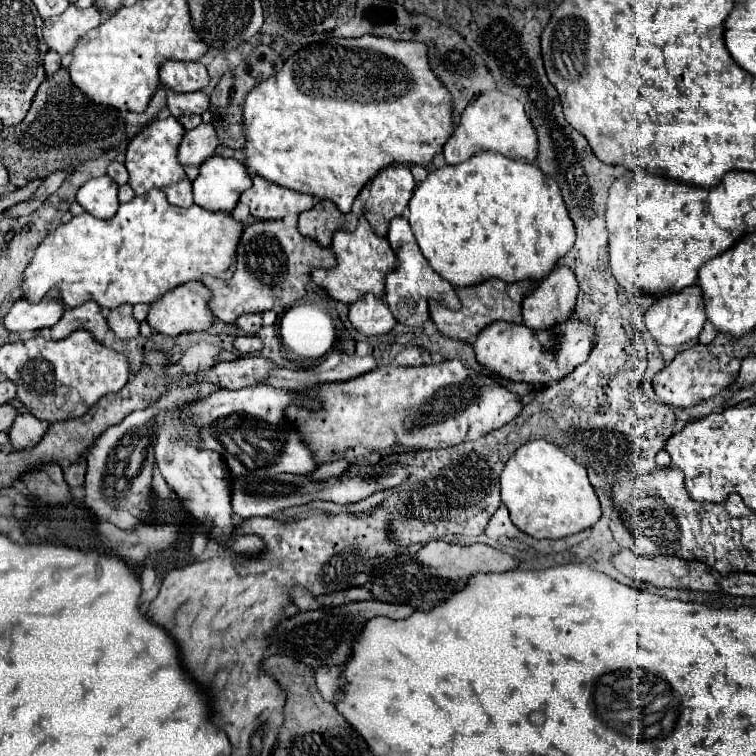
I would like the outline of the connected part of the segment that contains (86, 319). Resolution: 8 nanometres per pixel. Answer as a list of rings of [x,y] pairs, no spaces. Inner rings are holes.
[[[87,301],[75,309],[65,309],[63,317],[51,327],[51,337],[63,339],[77,329],[87,329],[99,343],[109,343],[107,339],[111,339],[105,337],[109,327],[105,317],[101,315],[101,307],[97,307],[97,303],[93,301]]]

